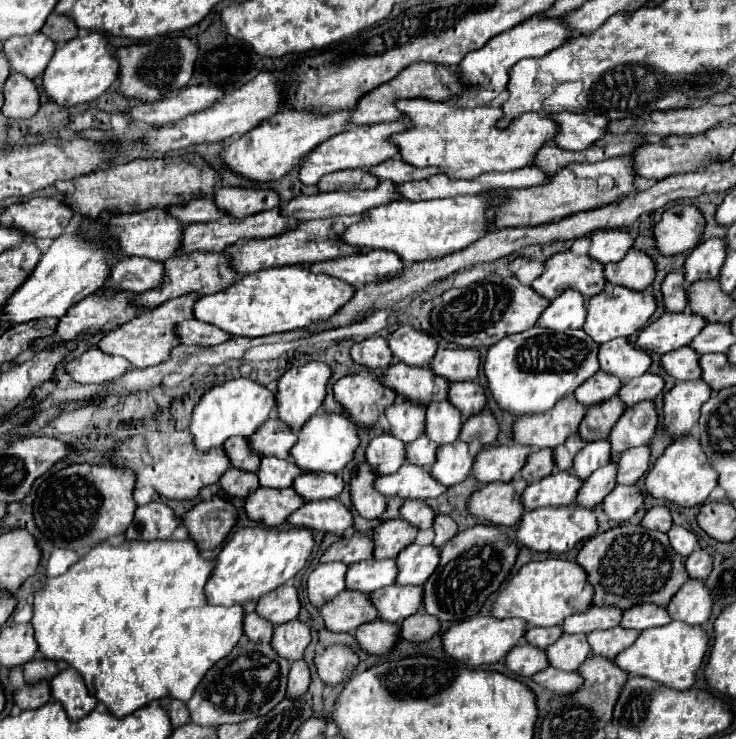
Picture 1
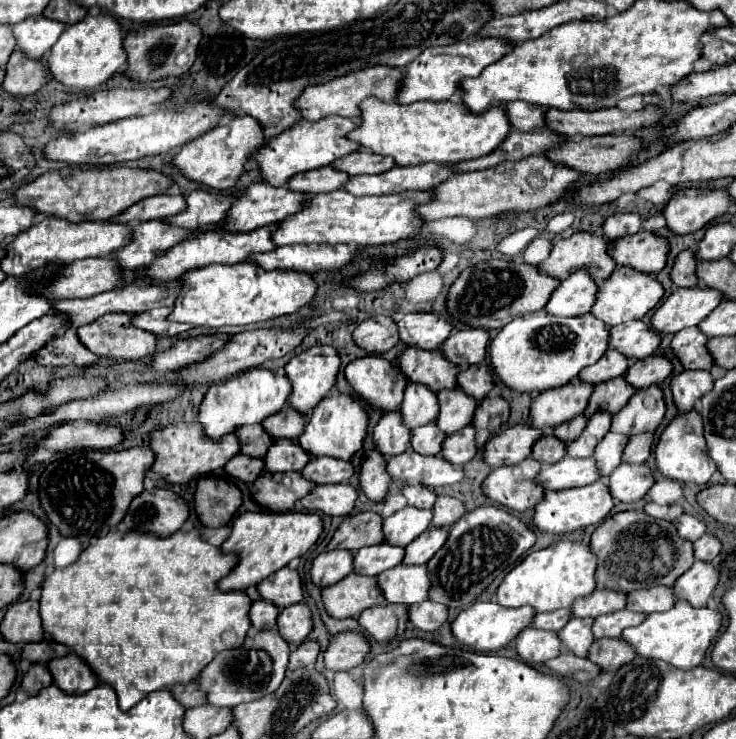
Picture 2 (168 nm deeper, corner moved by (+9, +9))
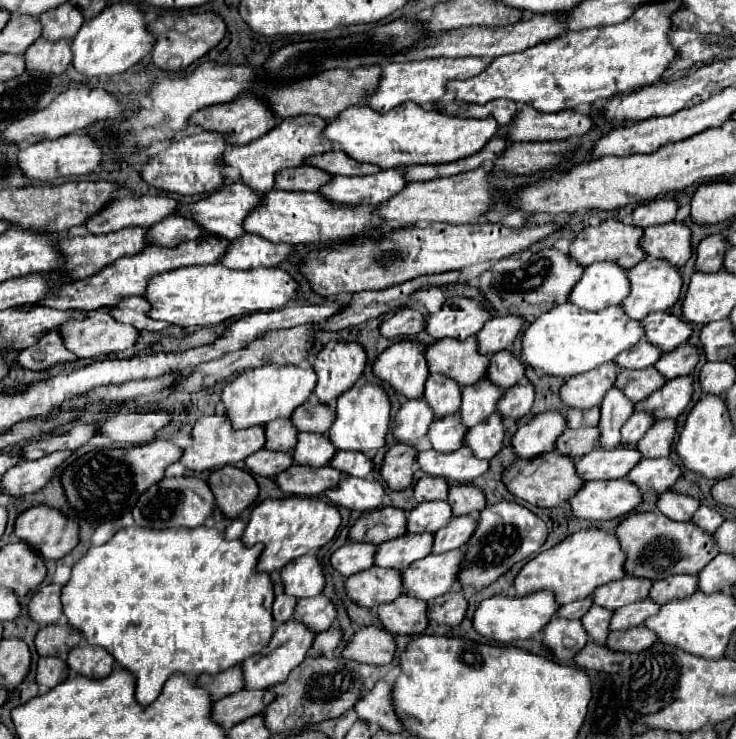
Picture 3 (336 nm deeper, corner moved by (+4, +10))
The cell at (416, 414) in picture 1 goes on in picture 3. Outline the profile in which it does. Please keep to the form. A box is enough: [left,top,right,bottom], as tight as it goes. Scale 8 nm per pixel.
[423,373,461,419]

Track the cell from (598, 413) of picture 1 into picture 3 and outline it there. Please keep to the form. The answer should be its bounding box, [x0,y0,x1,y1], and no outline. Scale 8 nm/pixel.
[615,367,665,401]

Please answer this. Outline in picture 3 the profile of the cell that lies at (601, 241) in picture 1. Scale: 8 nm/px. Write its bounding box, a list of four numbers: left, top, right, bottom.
[631,199,677,229]

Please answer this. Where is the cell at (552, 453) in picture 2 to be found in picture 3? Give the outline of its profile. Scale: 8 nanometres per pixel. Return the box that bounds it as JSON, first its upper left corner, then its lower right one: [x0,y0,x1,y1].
[555,427,599,459]

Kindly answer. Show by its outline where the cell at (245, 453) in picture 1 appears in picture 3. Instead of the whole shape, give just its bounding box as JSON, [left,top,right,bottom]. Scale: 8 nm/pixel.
[265,419,297,451]

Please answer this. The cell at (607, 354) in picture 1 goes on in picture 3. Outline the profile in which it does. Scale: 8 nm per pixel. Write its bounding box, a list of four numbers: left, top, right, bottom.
[641,313,691,353]

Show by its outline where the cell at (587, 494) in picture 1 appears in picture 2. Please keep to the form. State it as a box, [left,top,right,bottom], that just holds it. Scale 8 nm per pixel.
[594,432,628,476]

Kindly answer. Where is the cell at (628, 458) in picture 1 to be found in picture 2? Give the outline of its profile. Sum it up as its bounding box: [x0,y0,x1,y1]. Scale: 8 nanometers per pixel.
[622,432,654,464]

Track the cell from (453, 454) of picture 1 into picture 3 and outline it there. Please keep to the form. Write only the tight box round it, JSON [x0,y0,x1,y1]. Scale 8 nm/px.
[465,413,505,459]

